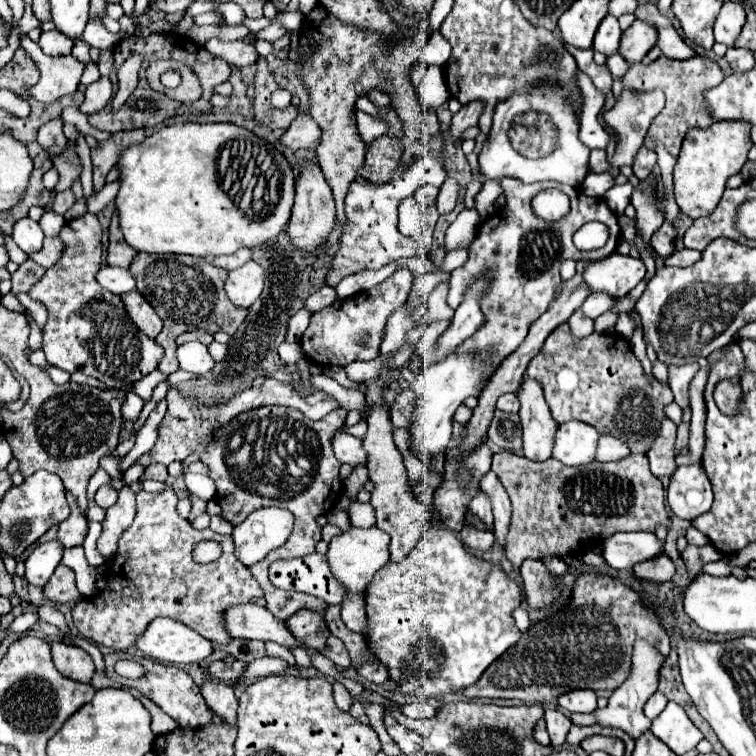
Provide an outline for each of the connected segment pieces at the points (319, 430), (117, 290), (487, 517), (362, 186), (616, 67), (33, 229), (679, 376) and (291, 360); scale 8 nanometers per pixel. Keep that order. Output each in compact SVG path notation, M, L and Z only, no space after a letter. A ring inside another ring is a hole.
M258 407L234 417L224 429L216 433L216 437L210 439L206 453L200 453L200 461L210 467L210 477L218 487L216 501L222 505L222 517L232 525L242 523L252 511L260 507L282 507L294 515L294 531L288 541L280 549L268 553L264 563L248 567L264 591L266 609L282 623L300 609L318 611L320 615L326 611L324 601L318 597L276 589L268 581L268 569L272 561L294 559L312 553L314 545L320 541L320 525L316 523L316 517L334 509L344 489L338 475L340 461L336 461L330 447L330 439L344 425L344 419L346 409L340 407L320 421L310 421L298 409L290 407ZM282 433L286 433L284 441ZM272 453L280 455L286 469L272 469Z
M106 265L98 271L96 279L104 289L112 291L114 295L124 295L124 293L128 293L136 287L134 277L128 269L118 269L118 267L108 267Z
M478 493L472 499L468 511L472 515L476 515L486 525L486 531L492 531L494 529L494 515L492 515L492 509L490 509L490 501L488 501L488 497L484 493Z
M424 155L418 163L408 167L400 177L384 185L374 185L368 181L352 181L346 195L346 225L340 237L340 249L332 259L326 283L336 287L346 275L364 271L364 269L382 269L384 265L398 261L402 257L414 257L418 247L408 237L402 237L396 229L398 225L398 203L400 199L414 195L424 183L440 187L446 179L446 169L438 163L436 157Z
M614 53L612 57L608 57L608 59L606 59L606 67L610 69L612 77L622 77L622 75L628 71L630 63L626 63L618 53Z
M24 217L24 219L18 219L18 221L14 223L12 239L14 239L14 243L16 243L24 253L30 255L30 253L42 249L44 233L42 233L42 229L40 229L40 225L38 225L36 221L32 221L30 217Z
M698 363L682 365L682 367L676 367L676 365L668 367L668 373L670 373L668 385L670 385L672 393L674 393L674 401L682 409L690 407L690 381L694 379L696 371L698 371Z
M284 343L284 345L280 345L280 359L284 361L284 363L288 363L288 365L294 365L298 359L302 359L304 357L304 353L302 353L302 347L300 345L288 345L288 343Z

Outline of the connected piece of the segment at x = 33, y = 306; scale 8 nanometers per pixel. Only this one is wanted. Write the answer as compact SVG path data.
M21 293L18 295L18 300L28 310L30 310L37 325L42 329L48 319L48 311L42 303L38 303L29 297L27 293Z

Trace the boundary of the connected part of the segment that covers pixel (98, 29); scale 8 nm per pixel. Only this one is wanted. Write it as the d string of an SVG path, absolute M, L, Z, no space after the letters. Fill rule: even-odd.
M94 17L94 19L90 19L90 23L86 25L82 39L84 39L88 45L92 45L92 47L110 49L110 47L114 47L114 45L120 41L120 35L110 33L110 31L104 27L102 19L100 19L100 17Z

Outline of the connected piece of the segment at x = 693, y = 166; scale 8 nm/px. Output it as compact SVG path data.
M716 121L708 129L690 129L674 167L674 195L680 211L692 219L710 215L726 189L728 177L736 175L746 163L750 147L750 125L744 121Z

